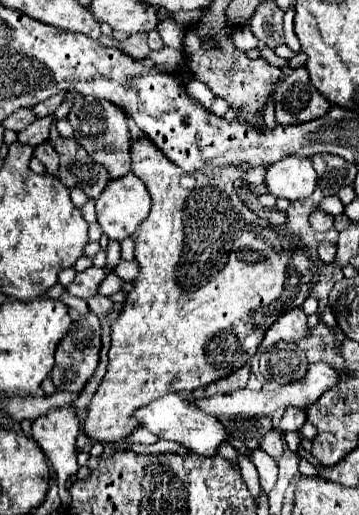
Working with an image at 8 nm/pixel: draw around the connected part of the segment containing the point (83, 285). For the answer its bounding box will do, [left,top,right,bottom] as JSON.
[68,267,110,299]

